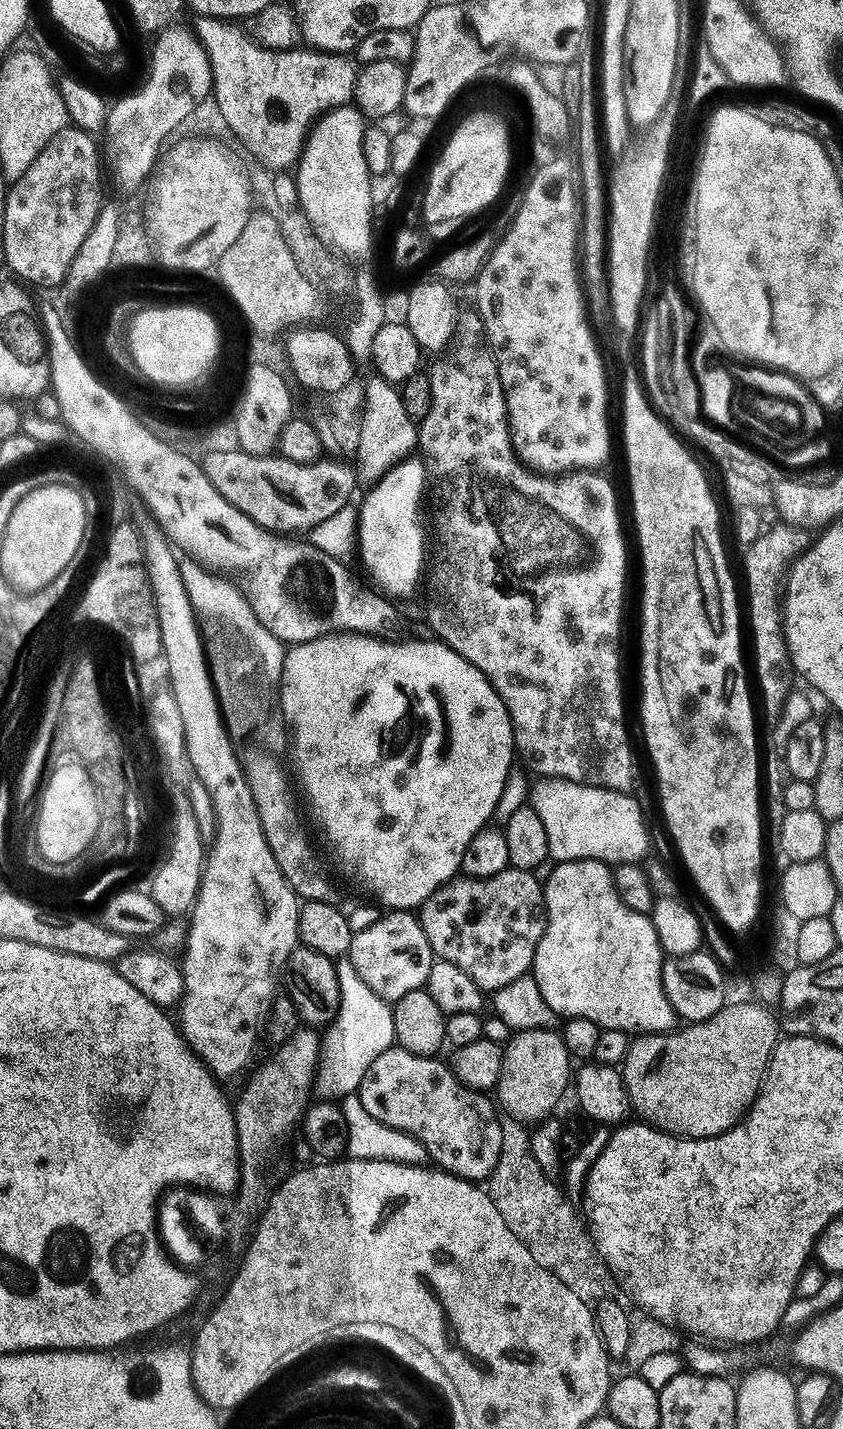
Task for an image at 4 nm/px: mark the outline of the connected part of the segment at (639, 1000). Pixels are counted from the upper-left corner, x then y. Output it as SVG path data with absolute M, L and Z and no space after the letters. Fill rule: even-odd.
M575 860L569 864L556 864L553 869L544 889L546 923L534 965L534 977L542 998L548 996L547 1006L557 1017L588 1019L609 1032L629 1033L632 1028L667 1028L669 1032L673 1031L678 1017L670 1001L664 1004L666 957L651 919L635 913L622 902L609 865L599 864L597 860Z

